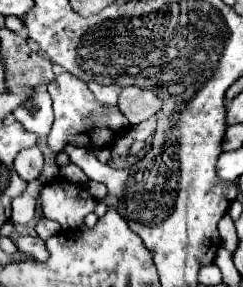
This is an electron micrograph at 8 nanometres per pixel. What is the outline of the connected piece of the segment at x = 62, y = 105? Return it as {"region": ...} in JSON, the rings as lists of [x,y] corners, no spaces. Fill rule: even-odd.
{"region":[[[68,72],[57,75],[55,81],[47,85],[47,91],[51,95],[53,111],[55,111],[55,123],[51,127],[47,143],[49,149],[55,153],[61,153],[67,145],[75,145],[91,151],[109,147],[117,139],[117,135],[125,133],[131,127],[131,123],[123,117],[117,106],[101,105],[85,82]]]}

